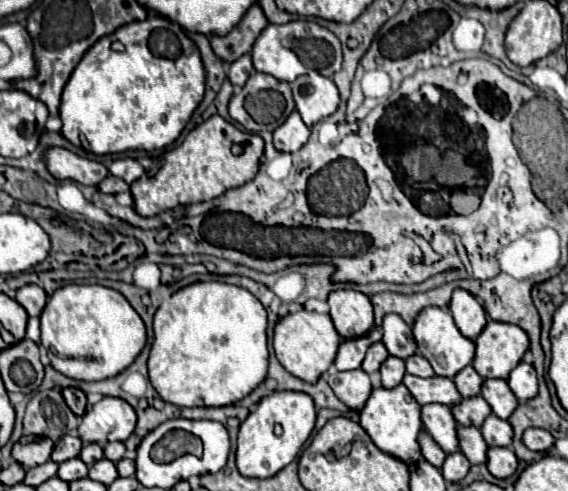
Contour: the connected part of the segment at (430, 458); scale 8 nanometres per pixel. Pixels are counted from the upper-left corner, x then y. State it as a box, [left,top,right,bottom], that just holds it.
[420,431,446,467]

